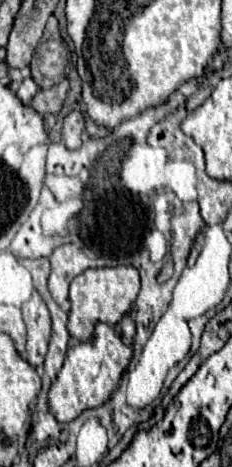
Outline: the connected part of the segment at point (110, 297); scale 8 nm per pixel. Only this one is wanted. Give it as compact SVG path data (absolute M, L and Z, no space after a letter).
M117 266L117 268L93 268L75 276L69 288L69 322L67 330L75 340L89 340L93 336L93 328L97 322L105 322L109 326L117 326L123 316L131 310L133 302L139 294L139 272L133 266Z

